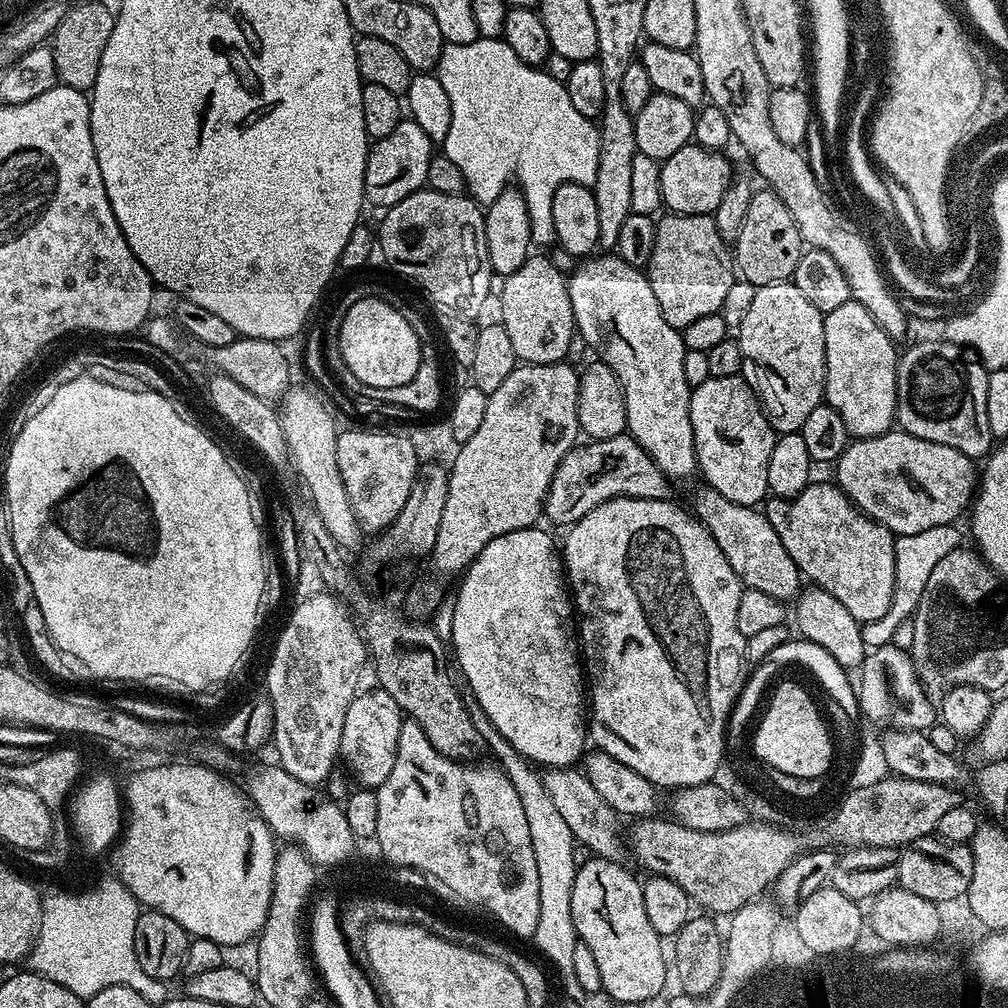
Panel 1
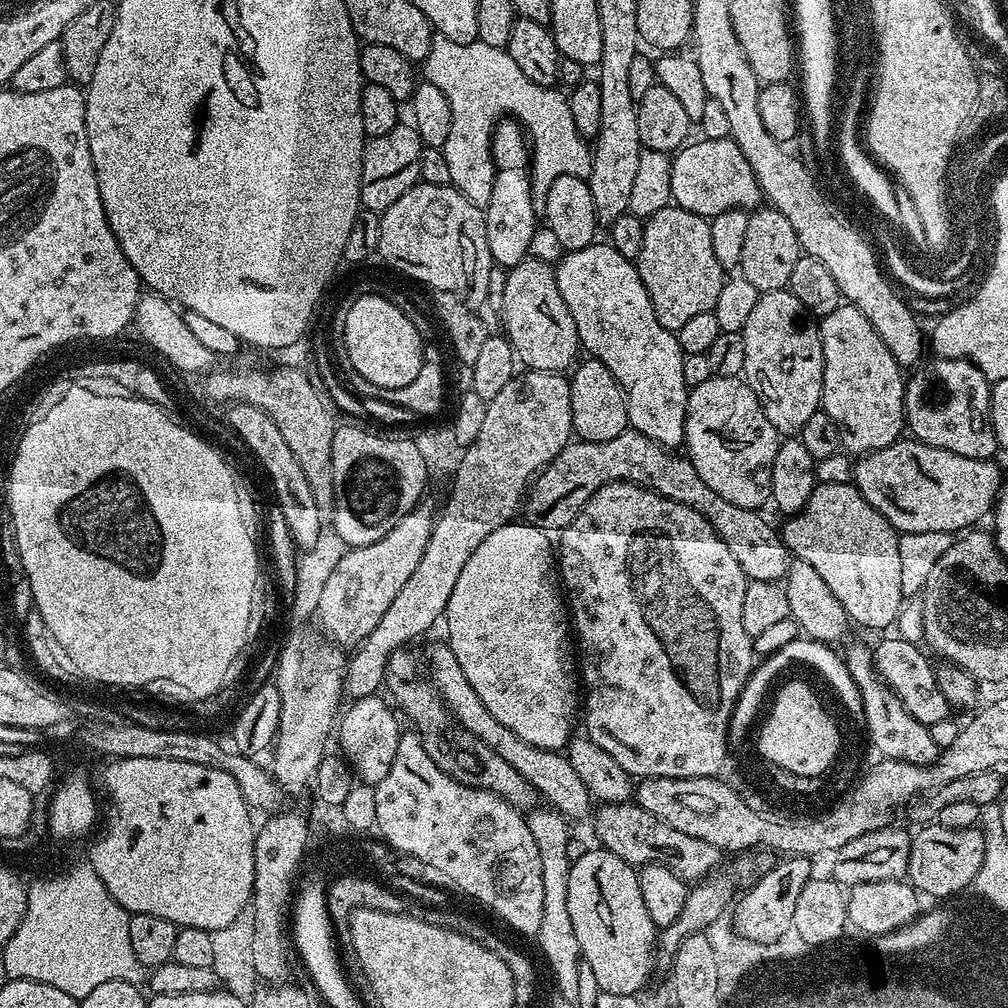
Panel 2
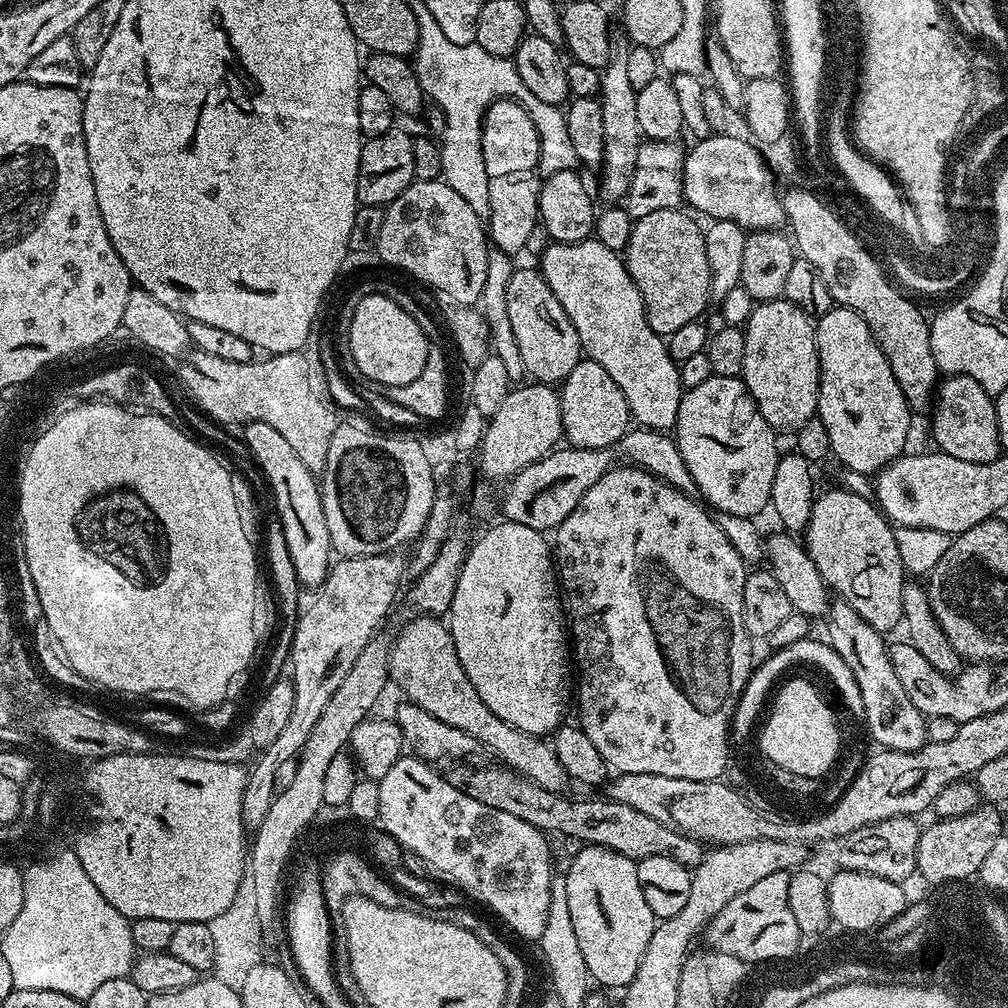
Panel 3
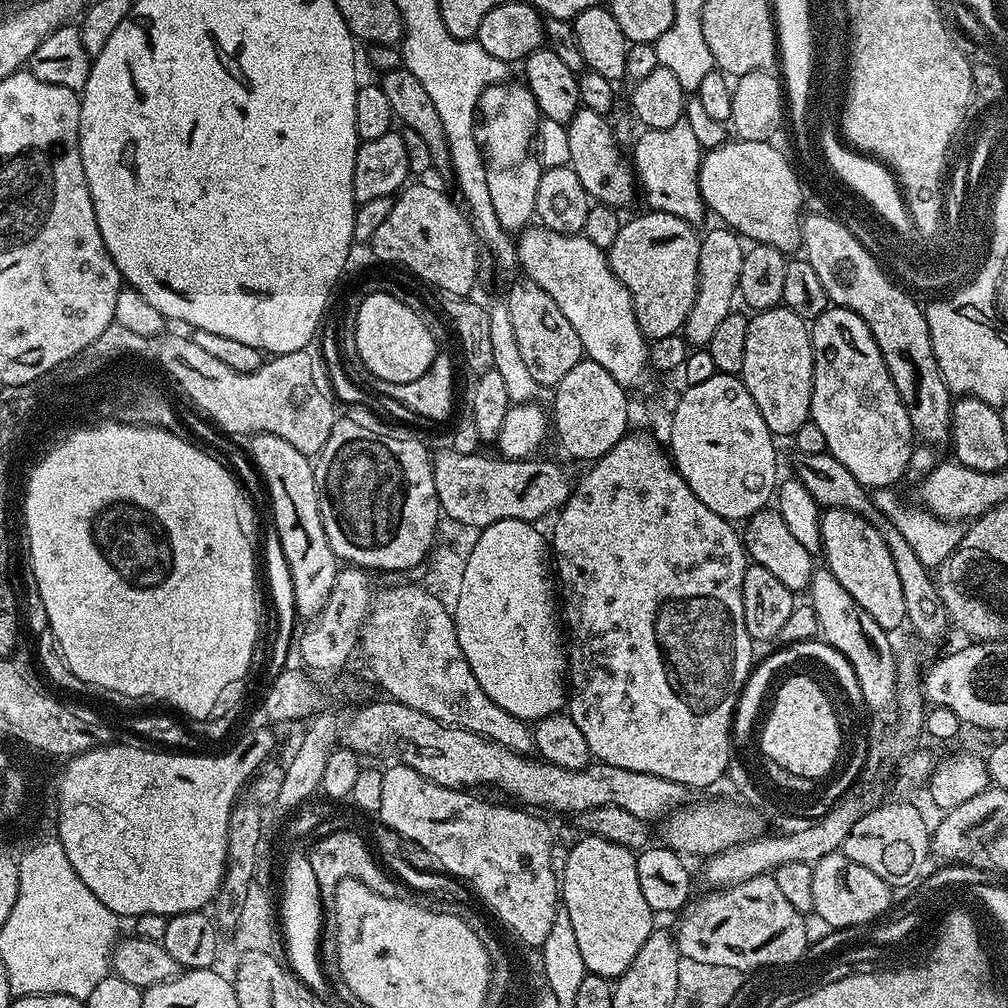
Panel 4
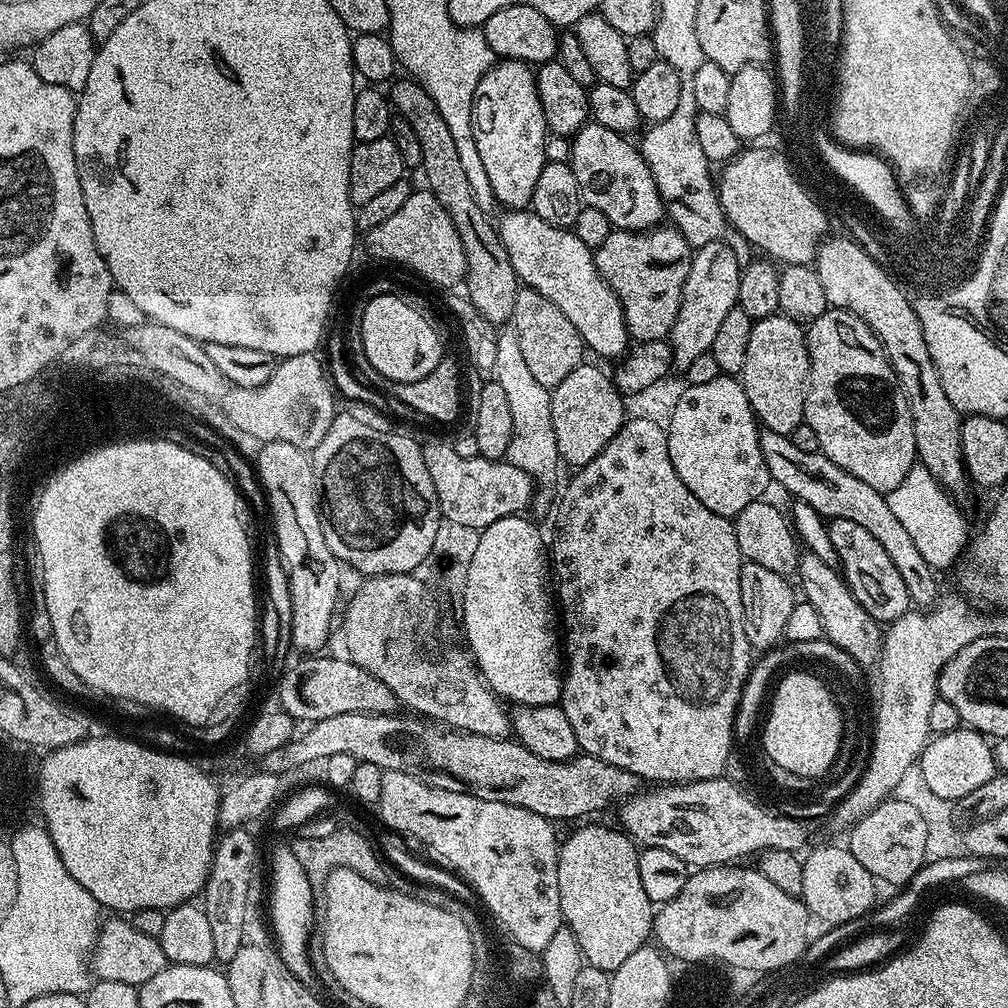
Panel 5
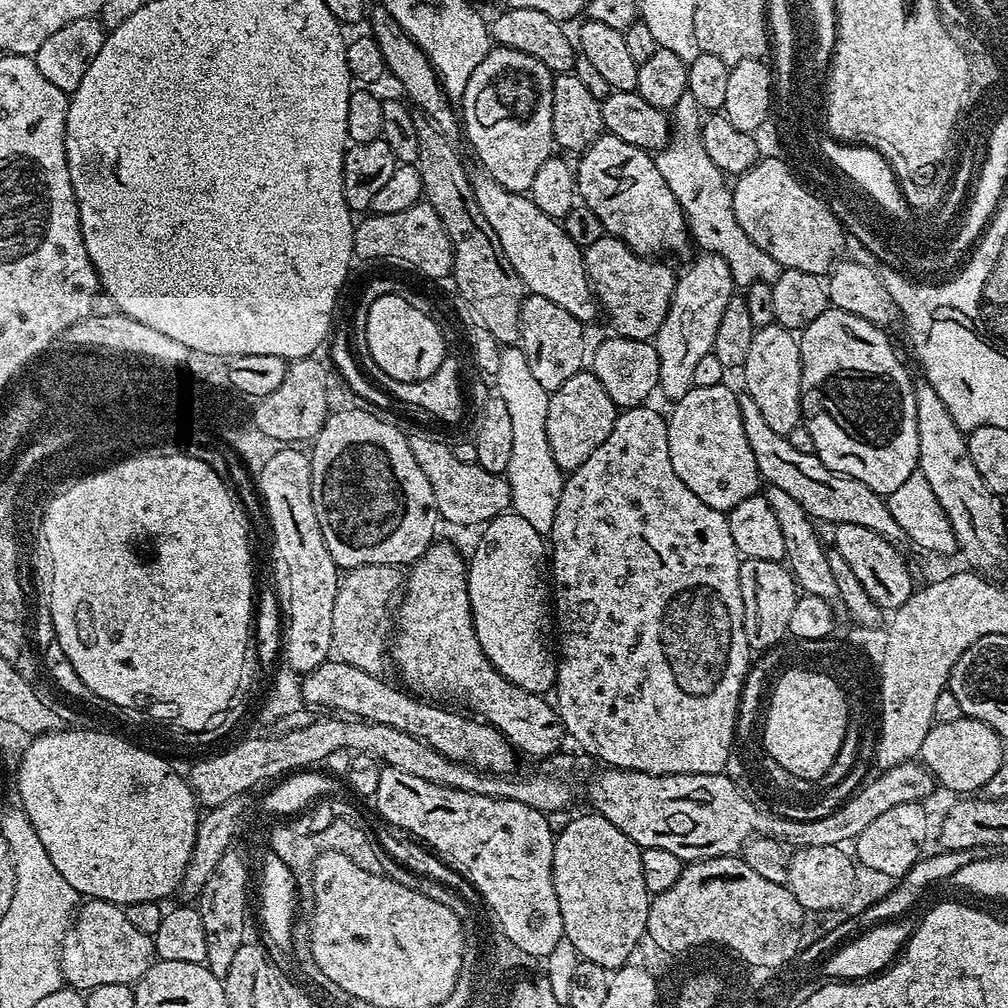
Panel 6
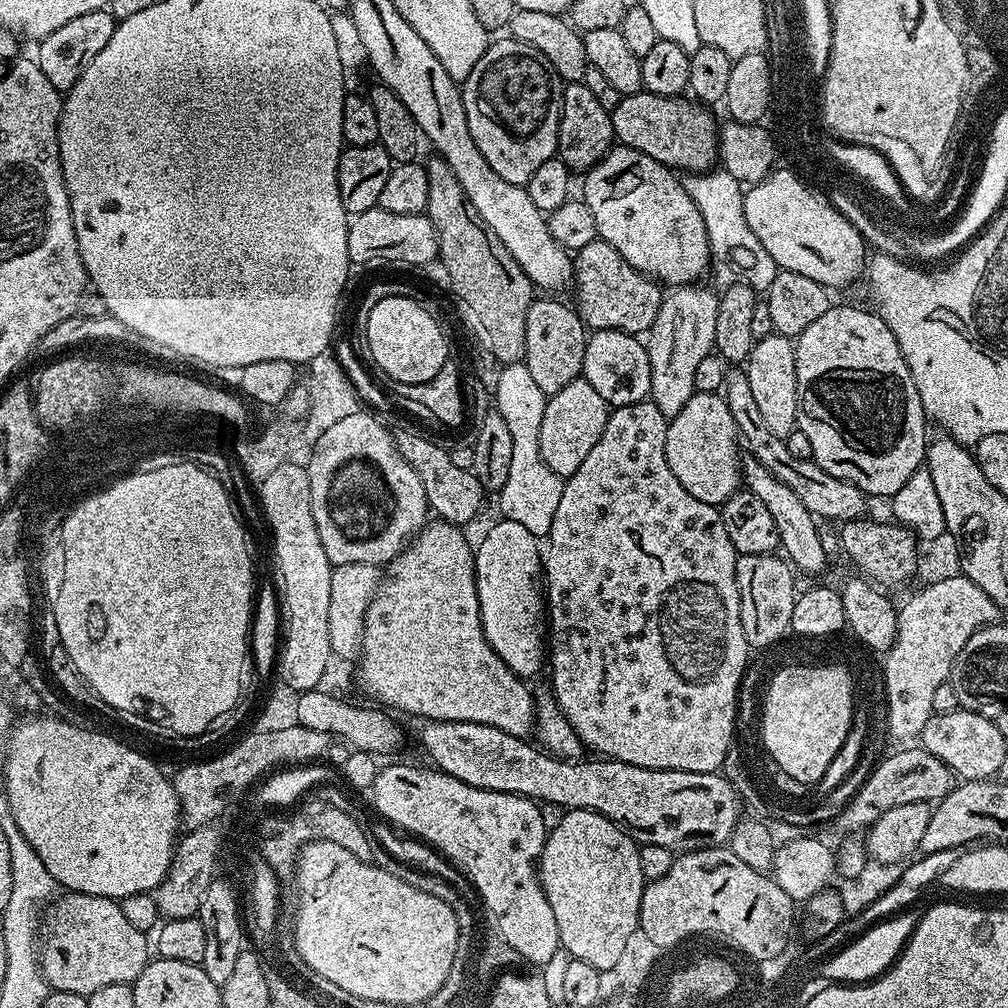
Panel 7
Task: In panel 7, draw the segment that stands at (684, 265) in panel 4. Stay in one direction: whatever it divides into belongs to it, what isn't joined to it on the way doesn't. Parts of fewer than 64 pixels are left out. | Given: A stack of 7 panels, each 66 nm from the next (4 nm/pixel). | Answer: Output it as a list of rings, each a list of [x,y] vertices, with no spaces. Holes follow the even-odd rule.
[[[596,239],[590,242],[590,246],[582,246],[574,256],[574,289],[576,288],[576,300],[574,307],[580,319],[584,321],[589,329],[595,331],[622,331],[639,337],[647,333],[654,326],[654,318],[658,318],[660,304],[664,301],[665,293],[661,285],[655,280],[636,272],[614,246],[610,246],[605,240]]]

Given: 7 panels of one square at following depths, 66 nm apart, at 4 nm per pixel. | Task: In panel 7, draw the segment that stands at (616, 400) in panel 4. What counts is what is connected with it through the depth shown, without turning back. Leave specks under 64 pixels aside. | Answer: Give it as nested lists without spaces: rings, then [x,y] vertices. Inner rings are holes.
[[[581,378],[570,382],[570,386],[562,386],[558,394],[546,399],[546,410],[542,414],[542,430],[538,433],[538,448],[542,450],[542,462],[554,470],[561,478],[567,478],[582,466],[582,461],[590,450],[594,450],[594,442],[602,438],[602,430],[606,430],[610,407],[606,399],[590,386],[590,382]]]

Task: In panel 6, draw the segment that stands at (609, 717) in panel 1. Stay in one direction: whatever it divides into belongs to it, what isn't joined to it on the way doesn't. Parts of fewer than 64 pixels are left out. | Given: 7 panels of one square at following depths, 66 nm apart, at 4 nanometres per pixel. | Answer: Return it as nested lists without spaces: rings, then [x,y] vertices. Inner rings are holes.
[[[648,407],[617,411],[614,430],[610,430],[606,442],[602,442],[602,446],[598,446],[598,450],[594,450],[594,454],[582,462],[582,466],[567,473],[562,486],[562,498],[558,498],[558,514],[554,514],[554,526],[550,533],[550,595],[554,601],[554,628],[558,633],[554,707],[571,743],[573,740],[582,751],[601,760],[601,765],[659,776],[723,773],[738,736],[738,705],[752,664],[750,648],[772,650],[777,647],[772,640],[758,640],[758,636],[749,638],[744,626],[744,612],[760,612],[760,616],[752,616],[750,624],[764,626],[764,600],[760,600],[760,590],[762,564],[767,559],[742,559],[731,537],[727,515],[707,506],[706,502],[686,488],[686,482],[682,482],[678,474],[674,474],[674,466],[670,466],[667,419]],[[748,600],[760,600],[760,608],[748,608]]]

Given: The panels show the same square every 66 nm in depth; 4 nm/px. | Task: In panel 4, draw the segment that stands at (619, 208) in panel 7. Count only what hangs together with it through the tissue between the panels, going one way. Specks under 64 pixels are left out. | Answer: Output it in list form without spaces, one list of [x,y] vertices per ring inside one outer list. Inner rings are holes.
[[[583,106],[574,114],[572,121],[566,125],[570,146],[568,164],[574,174],[578,174],[578,179],[582,181],[582,186],[586,186],[593,201],[621,206],[620,204],[630,203],[635,196],[637,199],[638,177],[633,165],[624,161],[613,125],[608,125],[608,122],[605,117],[594,114],[594,110]]]

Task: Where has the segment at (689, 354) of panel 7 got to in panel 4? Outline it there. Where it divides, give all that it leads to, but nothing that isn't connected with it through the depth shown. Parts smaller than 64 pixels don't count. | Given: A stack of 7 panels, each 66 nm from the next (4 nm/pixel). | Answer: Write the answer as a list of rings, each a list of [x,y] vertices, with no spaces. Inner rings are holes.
[[[716,226],[708,233],[700,236],[700,253],[698,254],[698,274],[700,281],[696,283],[696,297],[694,306],[686,318],[682,335],[692,346],[706,346],[714,334],[716,327],[726,318],[728,312],[733,311],[738,300],[740,275],[742,274],[742,258],[746,251],[746,244],[733,229],[727,226]]]

